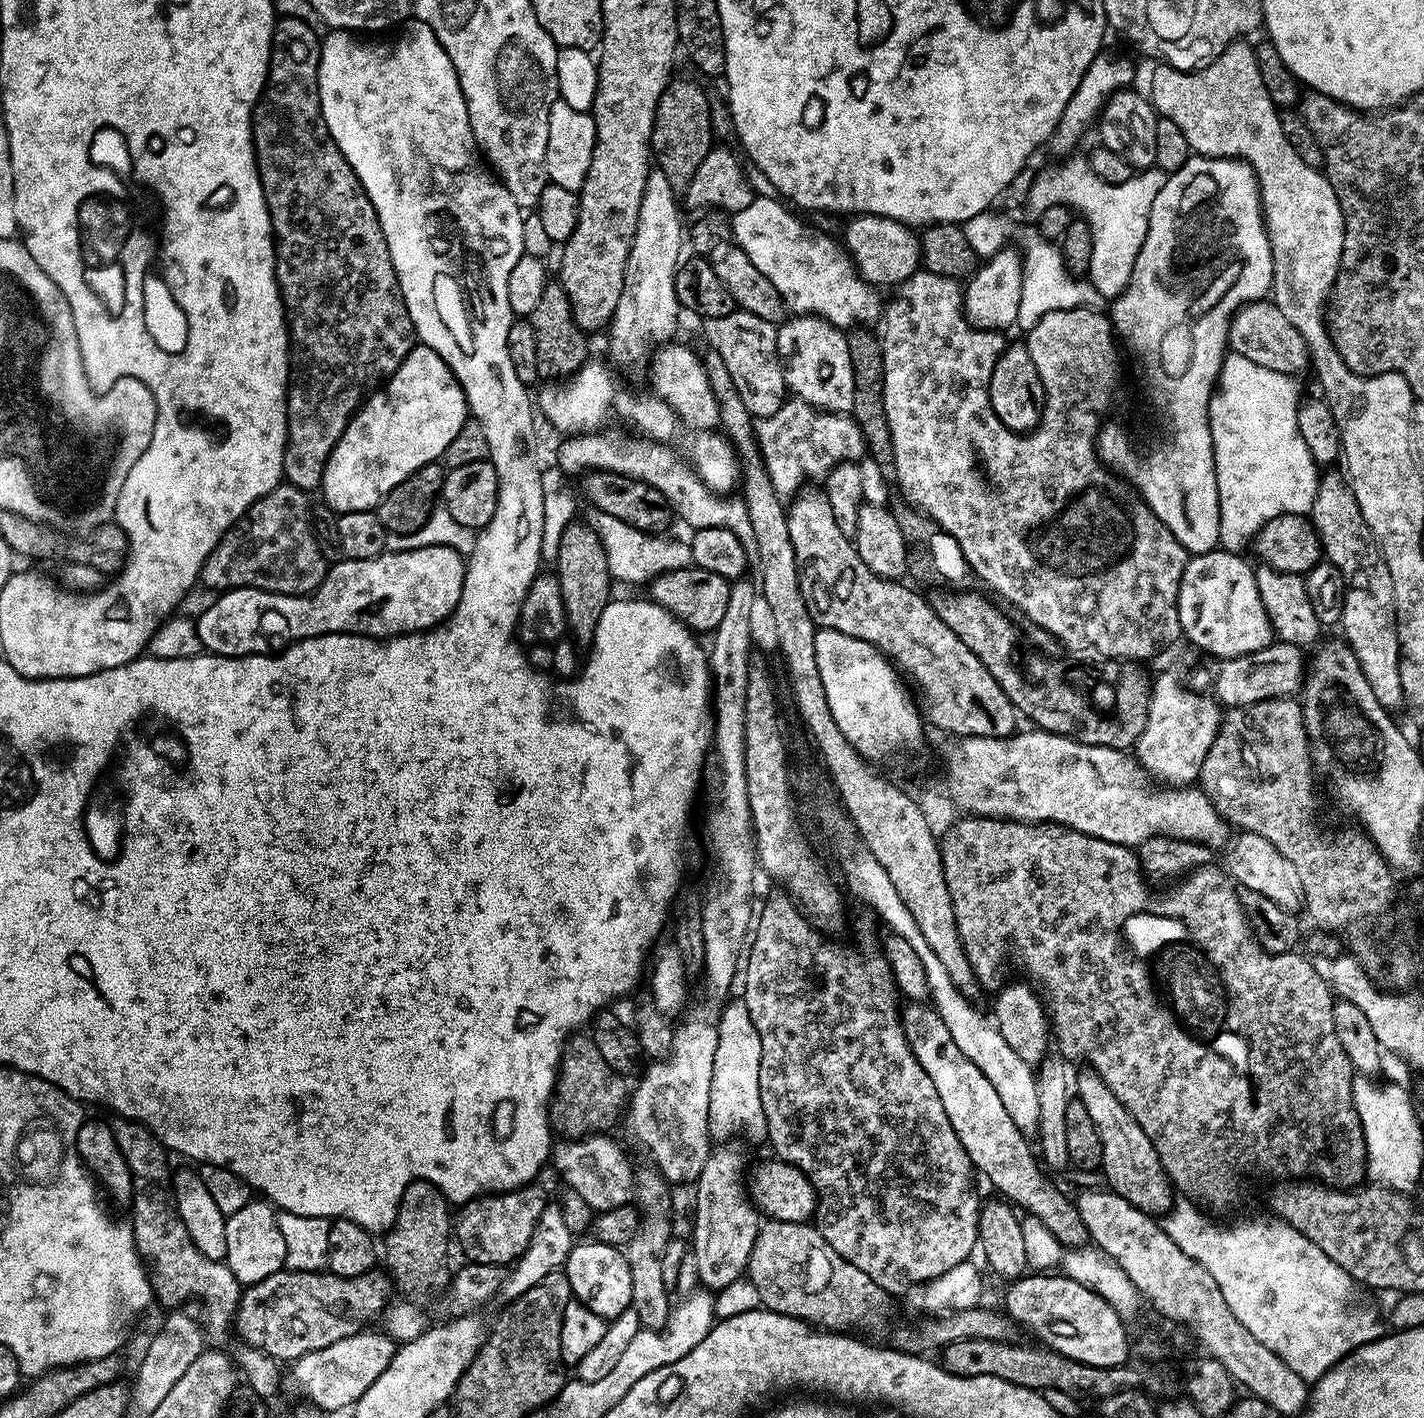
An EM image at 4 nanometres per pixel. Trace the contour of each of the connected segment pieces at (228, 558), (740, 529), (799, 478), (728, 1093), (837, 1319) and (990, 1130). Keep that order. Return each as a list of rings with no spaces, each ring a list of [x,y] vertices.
[[[281,482],[270,494],[255,500],[204,559],[199,583],[215,590],[261,588],[287,596],[313,592],[323,582],[330,564],[318,550],[312,533],[308,500],[309,493],[287,482]]]
[[[612,426],[598,430],[594,433],[583,433],[575,436],[568,436],[561,439],[557,450],[556,467],[561,469],[567,476],[573,476],[574,473],[579,474],[589,471],[601,471],[622,474],[624,477],[634,478],[636,481],[646,482],[647,485],[654,486],[656,490],[662,491],[664,499],[668,501],[668,505],[672,508],[673,513],[683,522],[688,524],[689,529],[708,529],[708,528],[724,528],[729,529],[739,542],[742,544],[743,553],[746,558],[751,561],[752,557],[759,557],[758,541],[755,539],[754,526],[751,525],[749,510],[746,509],[745,502],[741,497],[734,496],[729,498],[720,497],[713,492],[711,488],[705,486],[703,480],[695,473],[695,471],[680,458],[676,458],[675,452],[670,448],[671,445],[662,443],[661,441],[650,440],[644,436],[633,436],[628,438],[626,435],[616,432]]]
[[[799,398],[785,399],[776,414],[757,419],[754,431],[764,468],[782,498],[795,497],[805,487],[807,476],[816,482],[819,476],[827,477],[839,464],[859,461],[866,452],[864,436],[851,415],[823,412]]]
[[[729,999],[720,1015],[718,1050],[714,1053],[714,1078],[710,1082],[708,1134],[713,1141],[727,1141],[724,1139],[735,1132],[745,1132],[756,1140],[765,1139],[768,1123],[762,1110],[758,1086],[761,1062],[762,1042],[758,1038],[758,1030],[754,1030],[754,1022],[750,1022],[750,1010],[746,1010],[743,999]]]
[[[771,1218],[763,1221],[754,1248],[751,1250],[746,1276],[756,1286],[761,1307],[772,1313],[797,1317],[826,1330],[846,1328],[842,1326],[858,1326],[874,1330],[883,1324],[890,1310],[891,1295],[882,1290],[858,1266],[842,1258],[821,1234],[819,1227],[808,1222],[782,1222]]]
[[[920,1002],[909,1003],[912,1005],[905,1012],[903,1009],[904,1037],[912,1047],[914,1058],[934,1082],[938,1098],[942,1098],[942,1106],[950,1118],[950,1126],[954,1126],[954,1132],[958,1134],[973,1169],[977,1173],[982,1172],[1001,1197],[1037,1217],[1054,1234],[1061,1247],[1085,1247],[1090,1240],[1089,1234],[1075,1201],[1046,1176],[1047,1171],[1041,1166],[1033,1145],[1031,1148],[1031,1141],[1007,1113],[998,1090],[994,1089],[986,1074],[982,1074],[958,1050],[953,1035],[936,1010],[932,1006],[923,1008],[916,1003]]]

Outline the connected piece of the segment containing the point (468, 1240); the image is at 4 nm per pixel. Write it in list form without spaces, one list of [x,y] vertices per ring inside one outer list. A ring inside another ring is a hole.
[[[533,1182],[512,1192],[477,1196],[459,1209],[454,1220],[454,1236],[458,1244],[460,1240],[460,1248],[471,1263],[508,1266],[519,1260],[550,1204],[538,1185]]]

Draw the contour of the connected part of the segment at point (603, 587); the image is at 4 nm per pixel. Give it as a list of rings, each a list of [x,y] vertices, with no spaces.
[[[571,522],[562,531],[561,545],[558,546],[554,563],[554,574],[562,586],[562,602],[568,619],[567,631],[577,645],[588,646],[596,636],[598,618],[602,618],[602,610],[606,610],[613,595],[611,592],[614,577],[608,568],[606,550],[598,538],[596,529],[591,523],[578,523]]]

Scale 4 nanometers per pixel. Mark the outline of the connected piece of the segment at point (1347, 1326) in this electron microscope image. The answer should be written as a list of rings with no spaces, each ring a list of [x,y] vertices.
[[[1180,1198],[1168,1209],[1162,1225],[1177,1246],[1200,1262],[1218,1282],[1218,1289],[1238,1322],[1242,1322],[1246,1330],[1262,1342],[1262,1346],[1272,1350],[1286,1366],[1290,1366],[1299,1378],[1307,1382],[1318,1381],[1355,1348],[1385,1335],[1386,1324],[1384,1328],[1379,1314],[1372,1308],[1363,1308],[1356,1301],[1356,1281],[1342,1270],[1342,1266],[1338,1266],[1338,1262],[1334,1262],[1334,1258],[1322,1254],[1306,1234],[1294,1230],[1294,1226],[1279,1218],[1244,1220],[1231,1228],[1207,1215],[1211,1216],[1203,1207],[1187,1198]]]

